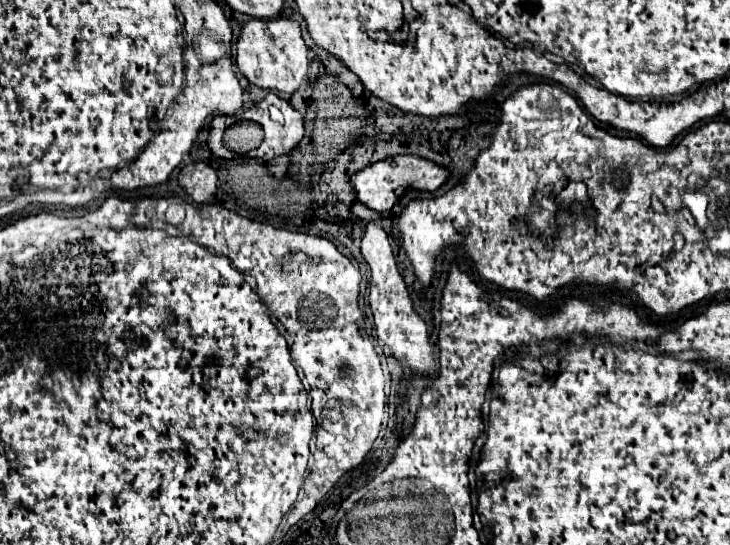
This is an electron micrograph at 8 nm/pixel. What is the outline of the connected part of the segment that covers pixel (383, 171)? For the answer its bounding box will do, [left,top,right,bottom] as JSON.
[352,155,450,213]

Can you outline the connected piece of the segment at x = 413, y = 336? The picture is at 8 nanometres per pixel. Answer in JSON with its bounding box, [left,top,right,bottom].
[362,223,434,373]

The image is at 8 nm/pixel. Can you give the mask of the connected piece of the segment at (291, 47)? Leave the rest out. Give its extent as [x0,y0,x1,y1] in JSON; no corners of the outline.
[236,19,308,93]

